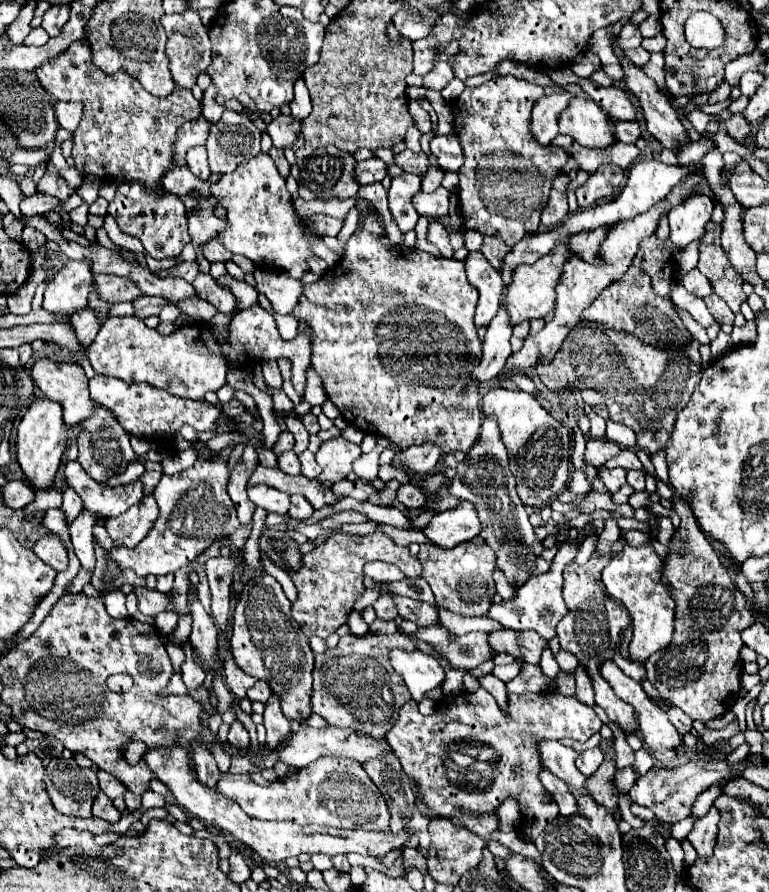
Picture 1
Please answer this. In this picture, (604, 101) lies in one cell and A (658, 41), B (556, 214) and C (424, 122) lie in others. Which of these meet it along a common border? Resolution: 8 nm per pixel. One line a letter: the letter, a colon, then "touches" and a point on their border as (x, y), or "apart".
A: apart
B: apart
C: apart

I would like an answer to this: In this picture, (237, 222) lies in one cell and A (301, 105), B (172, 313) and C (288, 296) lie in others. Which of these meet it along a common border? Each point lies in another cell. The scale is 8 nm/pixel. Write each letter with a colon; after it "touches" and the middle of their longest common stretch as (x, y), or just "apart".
A: apart
B: apart
C: touches (280, 271)

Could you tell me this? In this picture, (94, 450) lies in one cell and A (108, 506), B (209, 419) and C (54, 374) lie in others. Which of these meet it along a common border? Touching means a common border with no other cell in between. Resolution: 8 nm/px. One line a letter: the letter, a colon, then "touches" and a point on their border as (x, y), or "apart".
A: touches (88, 474)
B: touches (116, 418)
C: touches (90, 414)

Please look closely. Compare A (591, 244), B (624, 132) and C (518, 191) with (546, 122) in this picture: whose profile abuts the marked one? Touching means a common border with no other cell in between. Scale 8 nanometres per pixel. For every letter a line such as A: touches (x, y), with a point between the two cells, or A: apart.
A: apart
B: apart
C: touches (530, 125)

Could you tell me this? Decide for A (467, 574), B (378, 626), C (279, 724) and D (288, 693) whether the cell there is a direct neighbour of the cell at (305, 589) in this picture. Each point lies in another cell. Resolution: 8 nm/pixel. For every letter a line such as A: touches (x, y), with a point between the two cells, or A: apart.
A: touches (421, 565)
B: apart
C: apart
D: touches (297, 623)

